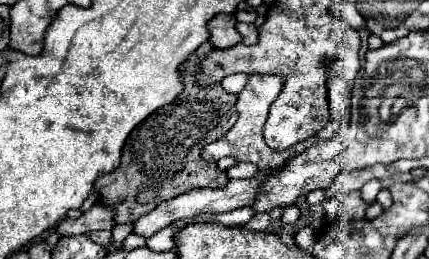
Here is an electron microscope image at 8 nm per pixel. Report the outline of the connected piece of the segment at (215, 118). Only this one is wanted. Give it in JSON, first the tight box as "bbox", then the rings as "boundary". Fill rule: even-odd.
{"bbox":[94,42,236,224],"boundary":[[[206,42],[206,44],[200,46],[192,56],[188,56],[188,60],[184,62],[184,68],[182,68],[184,90],[176,96],[176,100],[174,100],[172,104],[168,104],[168,106],[158,108],[158,110],[152,112],[146,120],[142,120],[142,122],[132,130],[132,134],[128,136],[128,140],[126,140],[126,144],[124,144],[120,166],[118,166],[114,172],[108,172],[108,174],[100,176],[100,178],[94,182],[94,192],[100,196],[100,204],[104,204],[106,208],[112,208],[114,220],[120,222],[120,224],[130,224],[130,222],[138,220],[140,216],[144,216],[144,214],[148,214],[148,212],[152,210],[152,204],[170,200],[170,198],[174,198],[174,196],[178,196],[178,194],[184,194],[184,192],[190,192],[190,190],[196,190],[196,188],[224,188],[224,186],[228,184],[226,172],[218,170],[216,164],[202,160],[202,158],[200,158],[200,150],[204,148],[204,144],[218,140],[220,136],[224,136],[224,134],[228,132],[228,128],[232,128],[232,124],[236,122],[236,96],[224,92],[224,90],[220,88],[220,84],[206,86],[206,88],[194,84],[194,80],[192,80],[190,74],[192,74],[194,64],[198,62],[198,58],[206,54],[204,48],[212,48],[212,44]],[[142,184],[158,186],[158,188],[160,188],[160,196],[158,196],[156,202],[150,202],[150,204],[138,204],[138,202],[136,202],[136,190],[138,190],[138,186],[142,186]]]}

